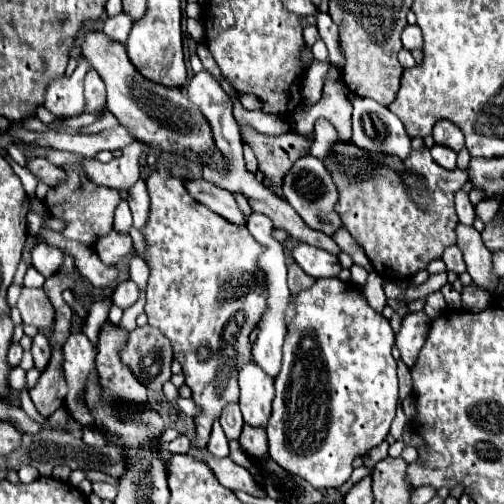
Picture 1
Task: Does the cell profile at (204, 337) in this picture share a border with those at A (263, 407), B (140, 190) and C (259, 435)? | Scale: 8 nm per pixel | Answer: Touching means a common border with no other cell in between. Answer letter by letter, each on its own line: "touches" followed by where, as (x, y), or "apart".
A: touches (237, 379)
B: touches (149, 201)
C: apart

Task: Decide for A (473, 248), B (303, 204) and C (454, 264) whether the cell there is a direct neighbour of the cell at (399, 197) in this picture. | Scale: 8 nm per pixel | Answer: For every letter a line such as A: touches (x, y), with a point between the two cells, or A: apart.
A: touches (455, 232)
B: touches (337, 193)
C: touches (445, 248)

